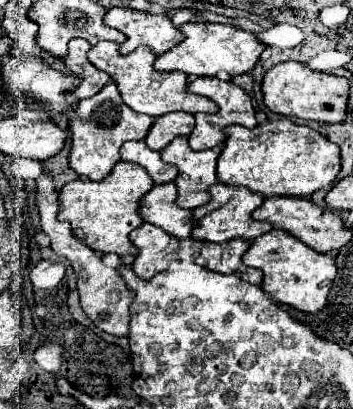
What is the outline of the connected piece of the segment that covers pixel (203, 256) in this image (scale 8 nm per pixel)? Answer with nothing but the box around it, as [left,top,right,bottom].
[130,222,262,286]

